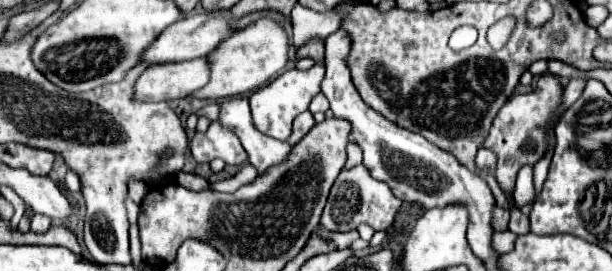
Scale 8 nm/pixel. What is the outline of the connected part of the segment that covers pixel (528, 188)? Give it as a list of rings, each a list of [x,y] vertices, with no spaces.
[[[526,165],[518,171],[518,179],[516,179],[516,187],[514,187],[512,195],[514,195],[514,201],[518,201],[518,207],[532,201],[534,185],[532,185],[532,167],[530,165]]]

